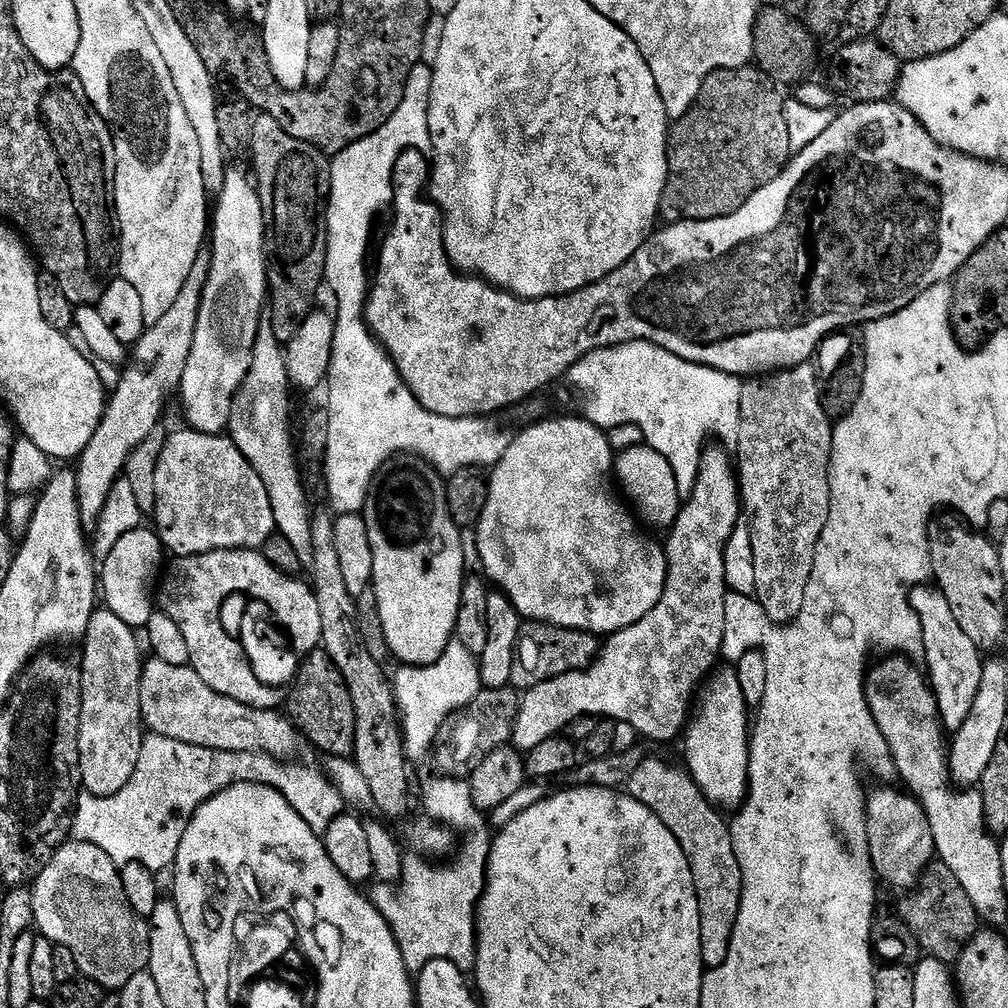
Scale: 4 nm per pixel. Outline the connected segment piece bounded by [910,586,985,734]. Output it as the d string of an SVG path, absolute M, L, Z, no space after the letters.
M920 586L911 593L912 609L920 618L924 634L923 655L928 658L926 675L932 685L932 693L940 701L940 718L949 733L955 734L966 722L974 700L978 698L978 690L982 686L982 672L985 657L980 648L970 642L966 630L958 626L958 618L954 618L954 610L950 610L950 602L935 586Z

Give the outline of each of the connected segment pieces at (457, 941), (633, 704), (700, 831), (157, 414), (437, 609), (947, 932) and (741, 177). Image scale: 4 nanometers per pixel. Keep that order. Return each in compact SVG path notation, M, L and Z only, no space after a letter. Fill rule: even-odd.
M460 778L440 779L444 780L430 781L424 792L424 808L429 812L425 813L435 823L460 834L472 832L472 836L465 840L463 837L453 864L439 868L436 865L439 863L424 858L405 859L398 888L378 882L368 897L396 934L409 972L419 974L427 963L446 959L468 974L476 966L476 913L488 884L488 856L492 853L493 837L484 829L485 813L472 801L471 783L467 779L456 780ZM399 888L400 893L397 892Z
M709 447L700 460L696 486L683 503L676 523L667 533L668 577L658 606L654 606L654 610L650 610L650 614L646 614L646 618L634 626L611 633L600 656L590 667L583 668L581 672L550 678L523 693L511 739L521 753L534 750L534 746L538 746L538 742L546 742L546 738L561 735L583 716L607 718L621 725L624 723L633 733L641 732L652 740L672 740L675 736L677 739L683 733L698 689L721 659L723 636L726 634L726 602L730 595L726 582L726 548L736 525L742 520L738 472L733 457L729 456L720 448Z
M652 756L641 759L638 770L634 770L632 777L628 779L626 791L629 796L642 802L678 838L686 858L690 862L690 870L694 874L694 886L698 894L698 910L702 922L702 958L705 969L717 968L726 962L726 956L730 954L731 938L734 934L734 926L738 922L738 910L742 906L742 870L738 866L738 854L734 854L734 842L730 824L727 819L723 820L721 813L700 792L700 788L692 781L691 776L683 767L675 768L664 760Z
M201 254L194 262L194 270L190 270L190 278L186 278L186 286L182 286L182 294L178 294L174 306L158 318L158 322L148 324L144 329L142 338L134 346L136 357L131 357L130 363L121 371L121 381L116 388L111 389L110 399L107 401L104 416L100 420L98 430L94 430L94 438L86 446L86 450L78 457L76 481L78 482L78 494L80 498L80 516L85 525L92 526L96 519L105 515L108 507L108 495L112 493L112 487L116 481L125 475L128 459L138 446L145 442L150 432L159 426L165 419L164 407L172 395L176 396L182 374L186 374L186 362L190 362L190 352L194 346L194 332L198 330L198 314L200 303L204 297L204 287L208 281L208 266L210 260L207 255Z
M397 455L390 466L383 469L374 488L374 504L375 500L376 513L369 515L367 521L371 549L374 550L372 587L378 598L378 614L382 616L384 637L389 653L397 656L401 665L425 668L442 658L456 635L458 610L462 606L466 579L464 536L450 514L445 481L411 455Z
M936 862L924 873L918 887L909 891L898 903L898 911L916 935L921 949L931 959L940 960L952 966L964 952L964 946L978 931L976 908L970 902L966 890L962 890L962 882L954 878L954 870L945 864Z
M745 66L742 68L719 68L716 72L711 72L698 94L698 98L692 104L691 110L680 120L671 125L668 137L668 181L664 191L662 202L660 203L660 215L665 221L675 222L678 220L713 220L714 218L726 218L734 214L745 204L751 196L762 186L774 182L782 174L782 170L788 165L788 161L794 155L793 142L790 138L787 118L784 113L786 101L785 93L780 85L776 84L759 66Z

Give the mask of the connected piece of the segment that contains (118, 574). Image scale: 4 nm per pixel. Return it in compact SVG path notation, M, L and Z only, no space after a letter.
M141 526L130 530L130 534L122 534L122 538L118 538L118 542L111 544L107 550L108 557L105 558L104 564L102 560L103 603L132 629L147 629L154 611L154 593L158 588L158 577L165 563L164 556L166 557L166 549L160 543L160 537L151 527Z

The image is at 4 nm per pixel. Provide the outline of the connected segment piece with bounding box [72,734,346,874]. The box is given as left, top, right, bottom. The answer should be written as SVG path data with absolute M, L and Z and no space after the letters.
M148 734L144 738L142 754L134 770L134 778L130 778L130 782L126 782L126 786L122 786L118 794L92 796L89 792L81 791L80 799L76 801L76 816L72 819L72 836L77 840L106 850L106 854L110 854L110 858L117 866L142 863L151 872L160 874L163 868L171 869L175 865L178 846L182 846L182 838L196 811L210 798L214 798L214 794L235 784L265 784L278 790L294 806L294 810L302 814L302 818L310 827L324 834L332 820L345 811L345 798L323 771L320 773L316 768L303 768L300 764L292 763L296 762L281 762L271 755L255 752L214 750L206 746L180 742L166 736Z

